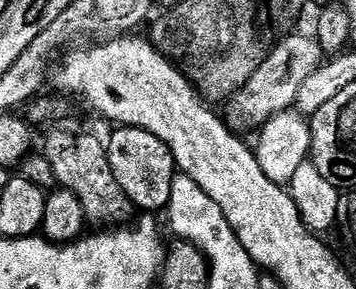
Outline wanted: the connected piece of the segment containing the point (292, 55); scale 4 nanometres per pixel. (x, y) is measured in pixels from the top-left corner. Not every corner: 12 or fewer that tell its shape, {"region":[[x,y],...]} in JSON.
{"region":[[313,36],[273,46],[226,115],[238,131],[297,104],[321,70]]}

